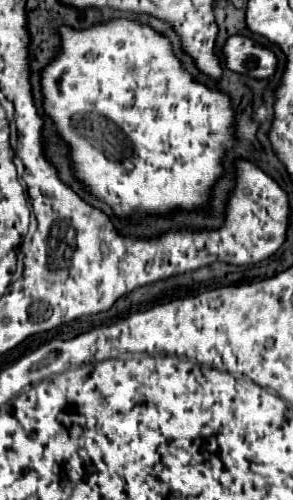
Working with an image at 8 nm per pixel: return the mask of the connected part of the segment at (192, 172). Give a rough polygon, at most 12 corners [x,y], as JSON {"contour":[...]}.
{"contour":[[135,20],[59,28],[45,114],[117,216],[208,212],[233,138]]}

